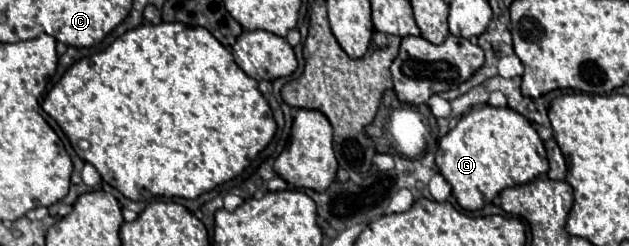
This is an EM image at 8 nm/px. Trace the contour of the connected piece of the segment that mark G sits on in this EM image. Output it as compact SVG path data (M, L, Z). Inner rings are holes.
M489 104L473 106L471 112L441 138L435 162L441 176L451 184L457 204L467 212L481 210L485 204L491 204L501 190L529 184L549 170L543 140L529 120L511 108L495 108Z

